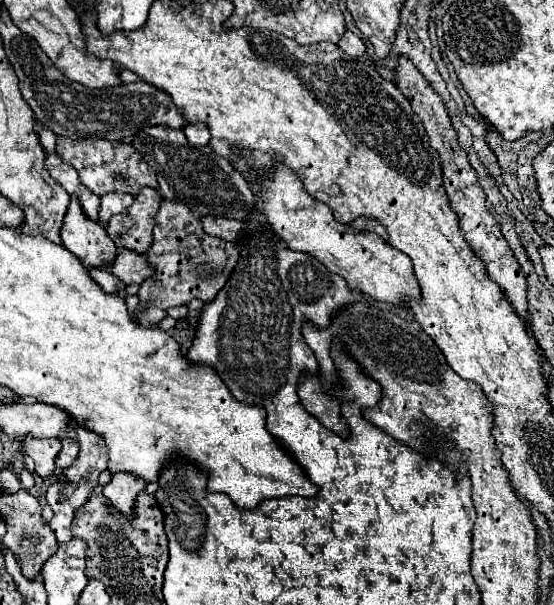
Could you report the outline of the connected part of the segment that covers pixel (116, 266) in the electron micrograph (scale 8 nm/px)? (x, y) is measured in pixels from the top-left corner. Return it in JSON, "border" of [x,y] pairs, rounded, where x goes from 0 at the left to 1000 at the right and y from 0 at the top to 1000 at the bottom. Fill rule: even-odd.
{"border":[[[213,415],[209,431],[199,445],[224,471],[256,471],[264,461],[274,461],[278,445],[260,421],[238,421],[238,415]]]}

